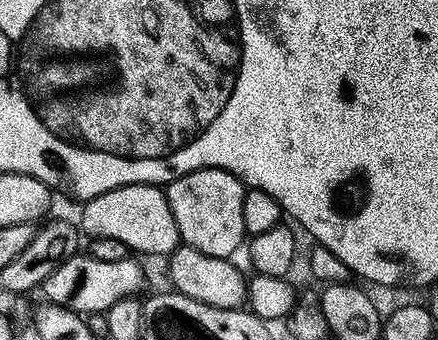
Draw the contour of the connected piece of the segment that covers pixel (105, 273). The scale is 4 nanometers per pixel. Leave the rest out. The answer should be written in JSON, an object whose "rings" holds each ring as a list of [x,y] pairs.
{"rings":[[[72,254],[62,260],[57,270],[46,273],[43,292],[48,301],[80,314],[106,314],[119,299],[134,297],[143,284],[143,268],[128,258],[121,262],[101,262],[90,254]]]}

